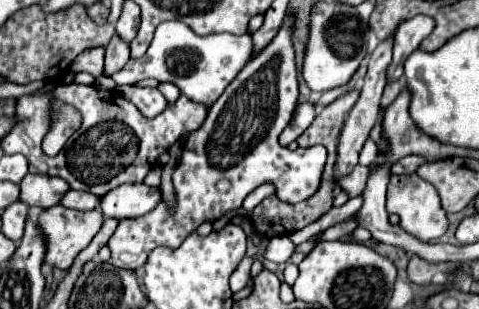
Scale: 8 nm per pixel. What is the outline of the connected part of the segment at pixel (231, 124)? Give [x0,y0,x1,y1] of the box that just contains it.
[108,16,328,270]

